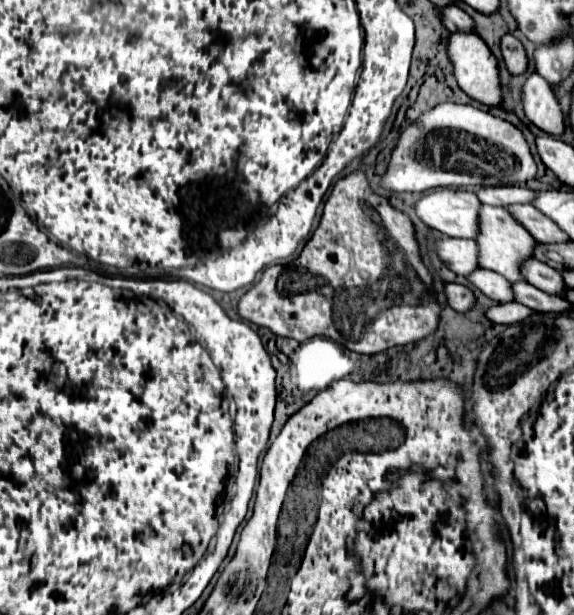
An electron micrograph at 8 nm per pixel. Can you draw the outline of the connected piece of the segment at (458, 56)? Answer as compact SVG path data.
M454 32L448 36L448 58L454 66L454 76L458 80L458 86L474 100L496 106L502 100L502 92L498 86L498 62L486 42L474 34L474 32Z

